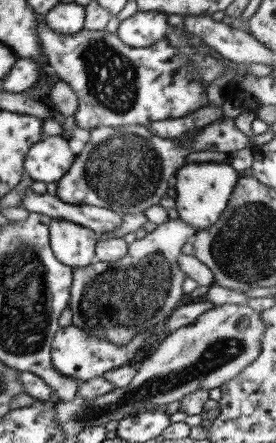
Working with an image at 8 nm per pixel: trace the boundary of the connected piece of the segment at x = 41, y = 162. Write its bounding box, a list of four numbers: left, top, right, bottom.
[22,137,74,183]

